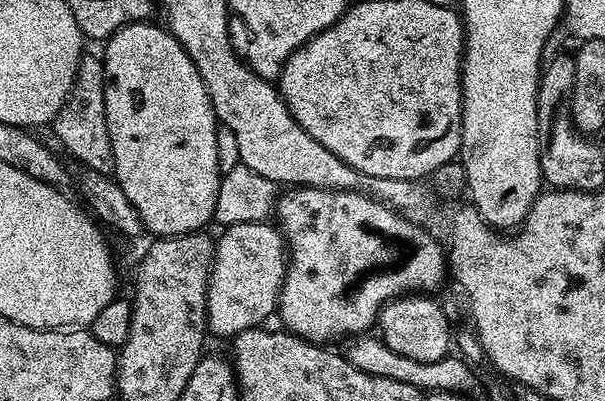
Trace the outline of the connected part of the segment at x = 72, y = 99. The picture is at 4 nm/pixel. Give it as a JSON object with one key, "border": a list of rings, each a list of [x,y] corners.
{"border":[[[89,53],[82,54],[73,87],[66,97],[65,104],[51,122],[51,131],[57,136],[62,148],[74,155],[72,158],[76,162],[87,165],[104,175],[112,176],[113,154],[105,116],[105,65],[98,56],[96,59]]]}

